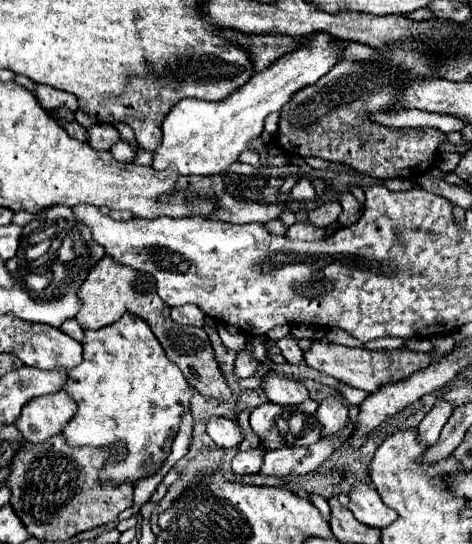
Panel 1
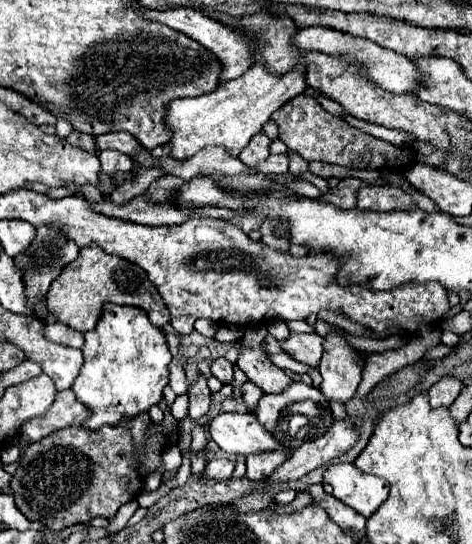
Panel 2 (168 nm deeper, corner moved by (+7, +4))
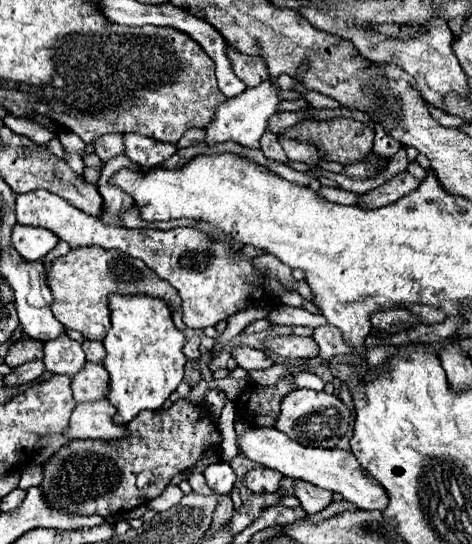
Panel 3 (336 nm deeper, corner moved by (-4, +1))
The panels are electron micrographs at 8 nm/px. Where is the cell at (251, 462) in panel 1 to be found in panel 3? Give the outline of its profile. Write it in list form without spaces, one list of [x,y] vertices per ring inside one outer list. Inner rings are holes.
[[[216,462],[216,464],[210,464],[204,468],[204,478],[206,478],[206,484],[216,492],[216,494],[230,494],[232,486],[234,486],[234,480],[236,480],[236,474],[234,470],[226,464],[226,462]]]

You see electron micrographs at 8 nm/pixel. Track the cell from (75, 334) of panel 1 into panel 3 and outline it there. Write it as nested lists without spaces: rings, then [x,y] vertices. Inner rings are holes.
[[[84,340],[82,348],[86,352],[86,360],[88,362],[102,362],[104,356],[106,356],[106,350],[104,350],[102,342],[88,342],[88,340]]]

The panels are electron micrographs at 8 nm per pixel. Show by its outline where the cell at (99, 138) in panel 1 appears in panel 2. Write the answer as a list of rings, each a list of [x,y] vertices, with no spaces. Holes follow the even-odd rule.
[[[105,133],[105,135],[97,135],[95,137],[95,145],[99,151],[103,149],[117,149],[121,153],[133,155],[135,149],[139,147],[137,141],[133,141],[133,137],[129,137],[129,133]]]

